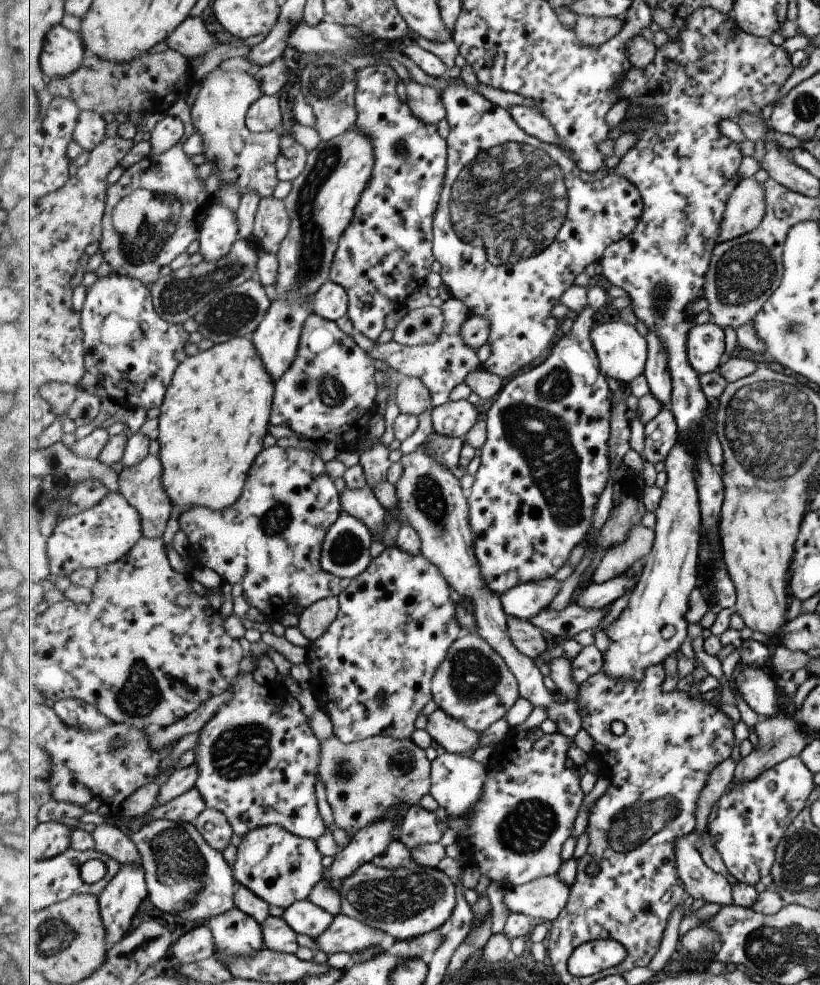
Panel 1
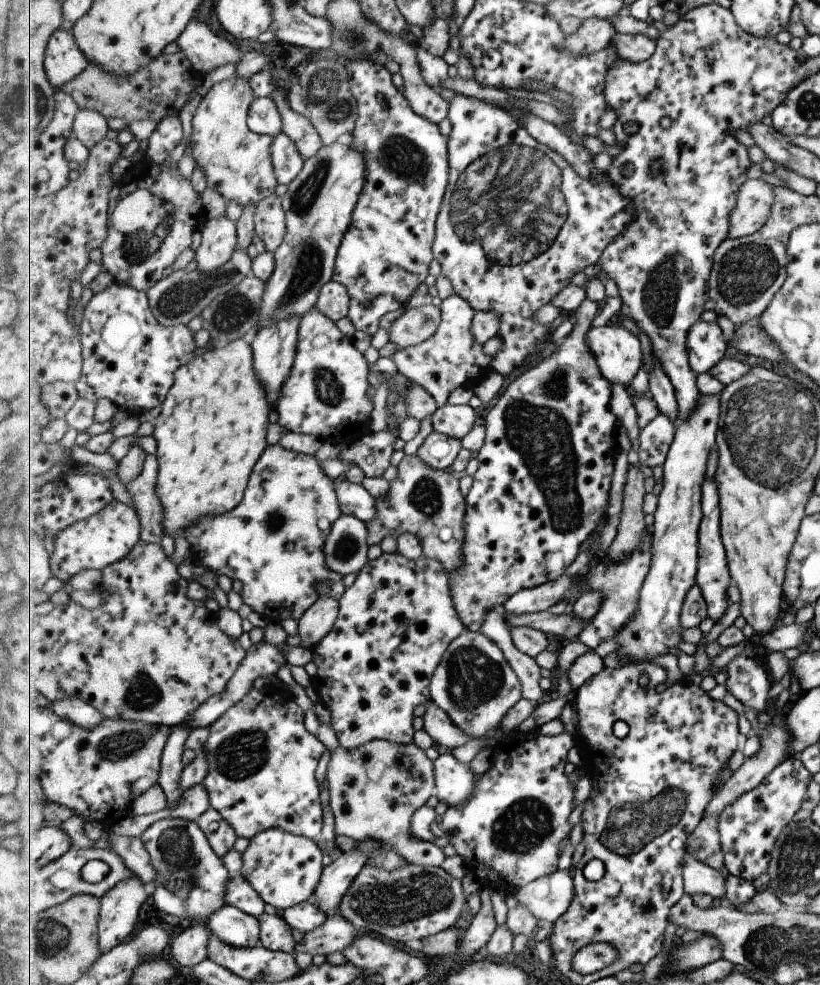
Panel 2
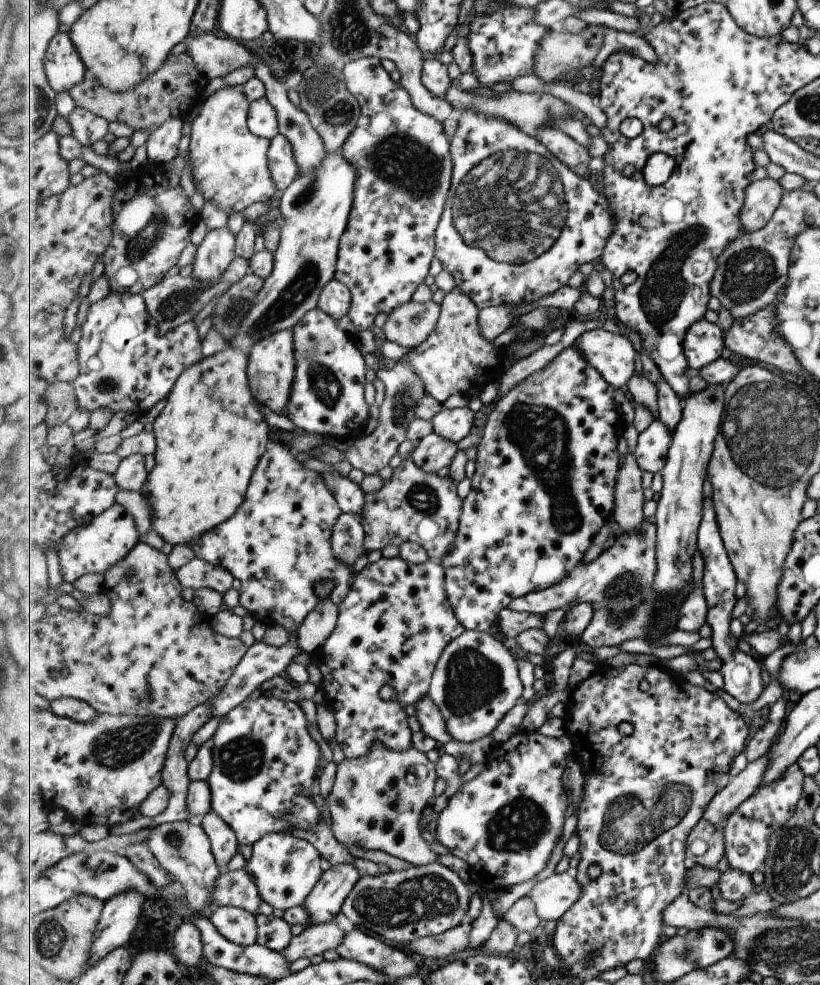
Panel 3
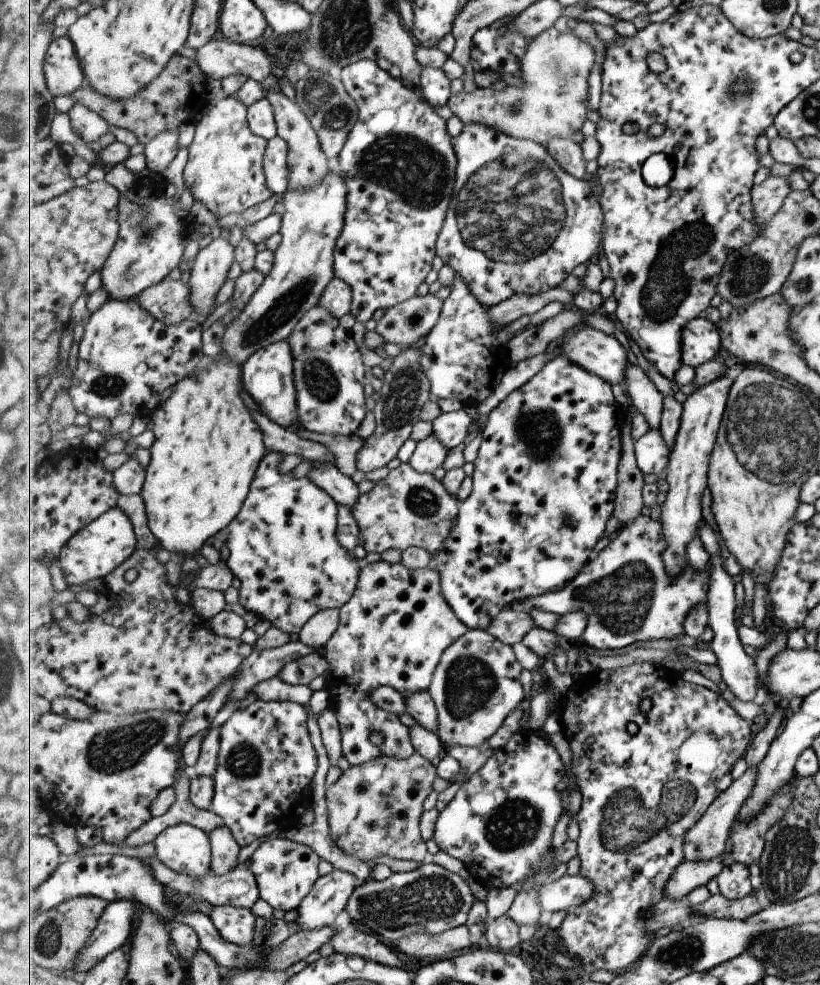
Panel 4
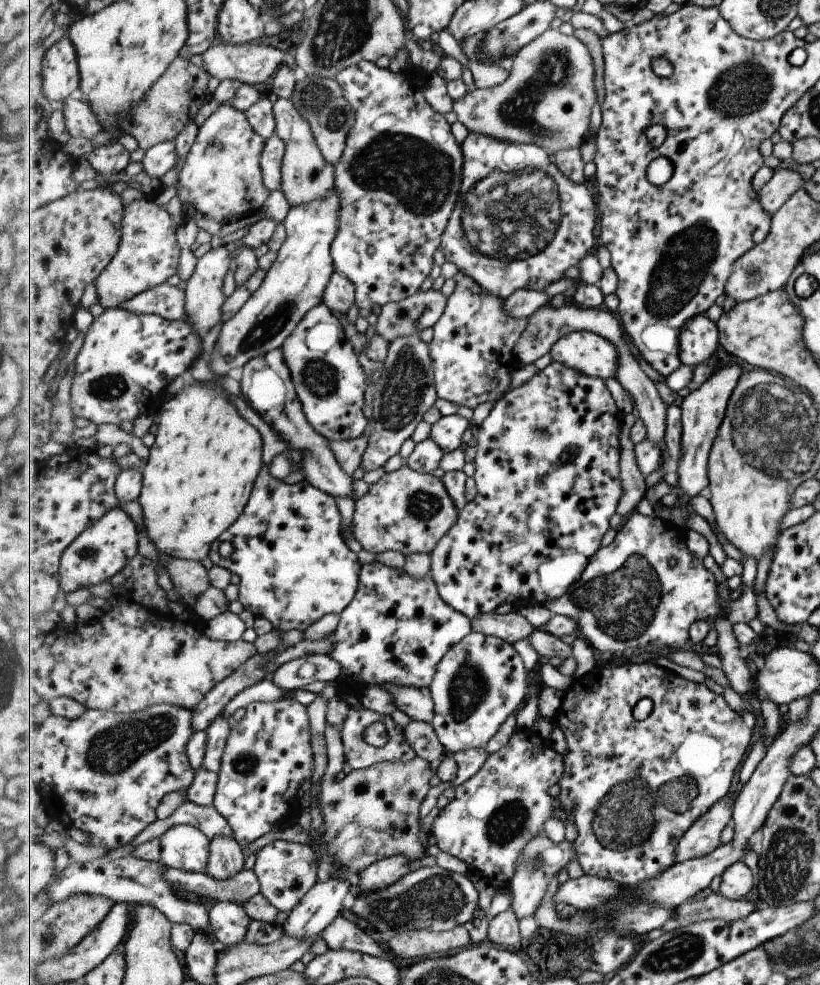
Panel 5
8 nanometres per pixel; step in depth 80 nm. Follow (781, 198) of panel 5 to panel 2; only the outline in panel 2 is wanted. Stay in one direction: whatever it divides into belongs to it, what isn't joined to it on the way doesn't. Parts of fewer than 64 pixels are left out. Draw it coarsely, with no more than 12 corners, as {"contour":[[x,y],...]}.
{"contour":[[762,179],[742,186],[730,236],[755,234],[775,204],[774,186]]}

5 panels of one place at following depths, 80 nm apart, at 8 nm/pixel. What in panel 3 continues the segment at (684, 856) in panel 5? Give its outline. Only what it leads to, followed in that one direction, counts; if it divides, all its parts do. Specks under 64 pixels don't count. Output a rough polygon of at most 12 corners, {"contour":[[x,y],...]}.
{"contour":[[770,758],[752,761],[711,800],[688,842],[688,862],[715,869],[726,856],[725,826],[762,786]]}

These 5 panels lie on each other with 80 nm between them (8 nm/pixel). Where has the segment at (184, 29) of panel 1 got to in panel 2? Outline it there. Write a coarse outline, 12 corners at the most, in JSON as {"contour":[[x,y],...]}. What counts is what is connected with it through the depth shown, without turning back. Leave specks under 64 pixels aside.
{"contour":[[194,18],[177,45],[198,74],[238,63],[243,52]]}

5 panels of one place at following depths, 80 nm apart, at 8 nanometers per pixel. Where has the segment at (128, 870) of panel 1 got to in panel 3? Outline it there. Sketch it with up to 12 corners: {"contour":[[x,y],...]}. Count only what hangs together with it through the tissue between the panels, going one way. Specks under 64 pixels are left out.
{"contour":[[138,891],[105,902],[89,966],[133,938],[146,899]]}

